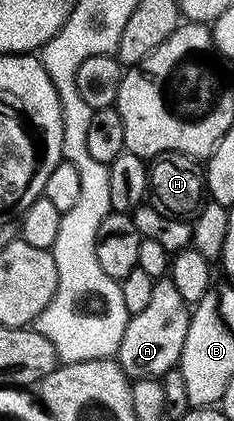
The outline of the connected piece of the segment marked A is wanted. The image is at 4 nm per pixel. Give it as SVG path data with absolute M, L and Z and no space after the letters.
M170 275L158 277L145 310L130 317L125 326L125 334L121 334L117 359L119 365L123 367L123 373L132 381L153 380L162 378L167 371L174 369L181 358L190 321L189 305L185 302L185 298L181 298L177 286L173 286Z

